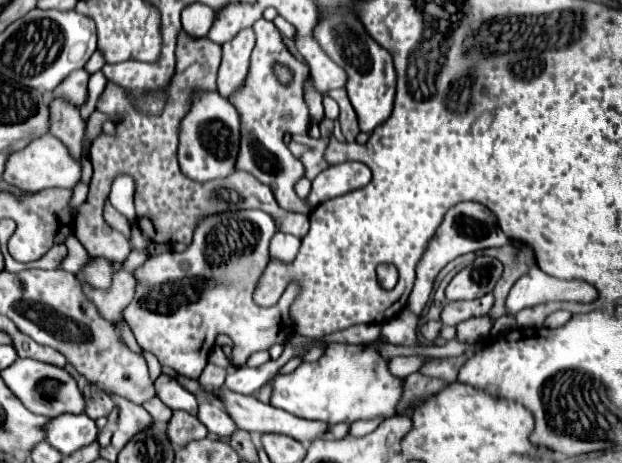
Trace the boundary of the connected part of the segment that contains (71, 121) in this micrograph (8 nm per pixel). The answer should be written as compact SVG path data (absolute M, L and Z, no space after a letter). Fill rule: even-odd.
M52 99L48 103L50 109L50 133L64 141L70 155L78 161L82 155L82 141L84 141L84 129L86 123L82 121L76 107L70 103L64 103L62 99Z

